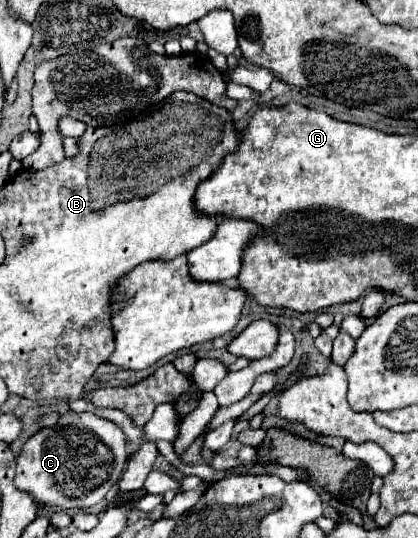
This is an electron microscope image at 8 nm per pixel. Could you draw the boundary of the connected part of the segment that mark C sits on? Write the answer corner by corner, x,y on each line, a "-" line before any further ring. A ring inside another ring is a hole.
64,413
52,427
40,429
34,437
26,441
22,447
20,457
16,459
16,487
20,491
26,491
34,497
36,503
42,505
54,505
62,511
72,509
88,509
104,499
108,489
120,479
124,465
128,461
128,449
126,449
126,435
124,431
108,419
98,417
96,413

